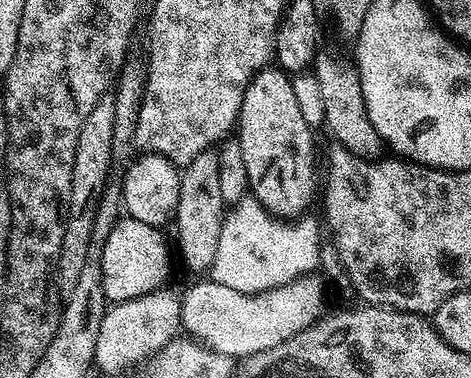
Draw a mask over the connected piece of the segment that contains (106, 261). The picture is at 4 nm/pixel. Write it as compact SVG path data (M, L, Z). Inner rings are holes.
M123 216L113 224L108 239L105 240L104 251L101 252L101 286L102 297L108 298L108 303L128 302L134 298L145 296L154 290L162 290L168 285L167 277L171 274L171 258L173 262L173 246L163 235L164 231L158 226L143 224L128 216Z

